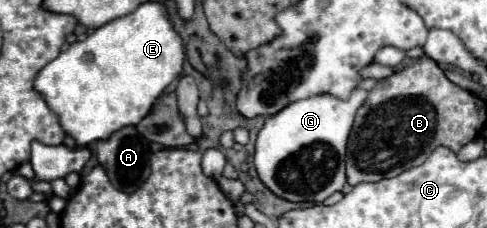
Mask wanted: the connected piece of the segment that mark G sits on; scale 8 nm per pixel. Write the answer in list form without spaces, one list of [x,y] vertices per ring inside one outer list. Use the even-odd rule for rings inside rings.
[[[355,88],[347,100],[319,94],[291,102],[265,120],[255,142],[255,168],[261,182],[279,198],[291,202],[323,202],[341,190],[345,178],[345,150],[355,112],[367,98],[367,90]]]

